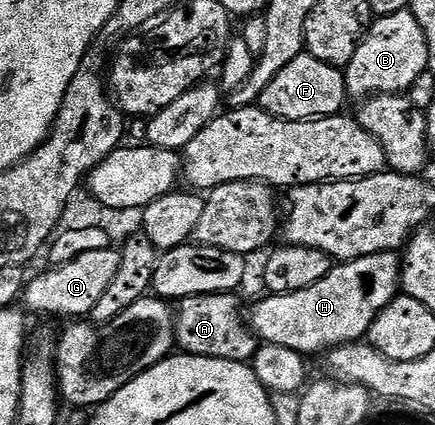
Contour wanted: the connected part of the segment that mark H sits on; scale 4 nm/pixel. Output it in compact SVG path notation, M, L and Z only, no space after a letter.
M391 250L333 265L332 271L310 288L264 296L252 314L250 310L250 325L261 343L282 344L282 348L294 348L305 356L361 341L382 308L398 297L401 265L401 255Z

